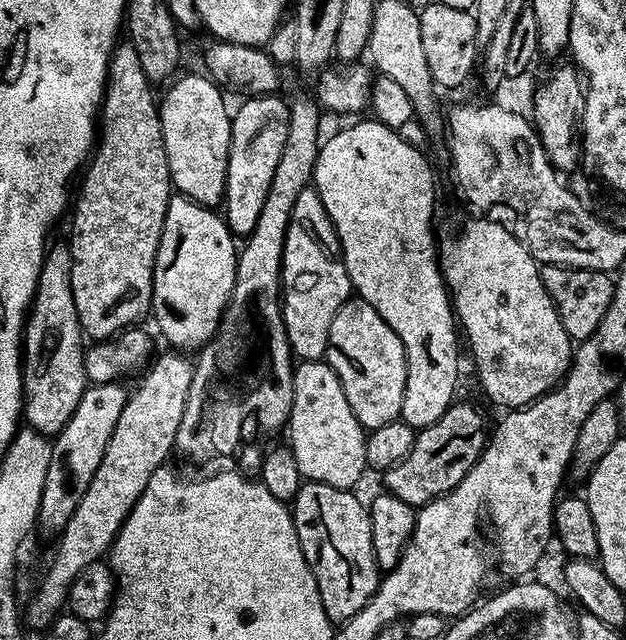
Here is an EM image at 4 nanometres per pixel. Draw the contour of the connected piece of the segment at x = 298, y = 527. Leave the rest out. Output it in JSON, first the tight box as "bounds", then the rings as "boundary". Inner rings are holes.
{"bounds":[291,481,379,624],"boundary":[[[302,481],[297,495],[291,503],[291,513],[295,532],[299,536],[299,544],[303,548],[303,556],[315,576],[315,584],[319,588],[319,596],[323,600],[323,608],[327,612],[330,623],[344,624],[371,596],[377,591],[379,571],[375,552],[371,544],[371,520],[366,503],[356,498],[353,490],[331,488],[327,484]]]}

